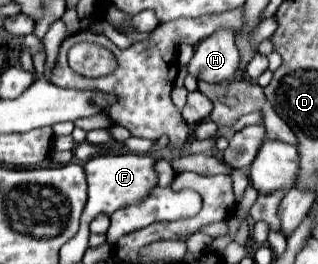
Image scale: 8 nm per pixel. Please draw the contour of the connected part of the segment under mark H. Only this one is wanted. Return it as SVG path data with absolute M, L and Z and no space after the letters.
M219 29L203 39L189 63L193 77L207 83L219 83L235 77L239 69L239 47L235 47L235 29Z

